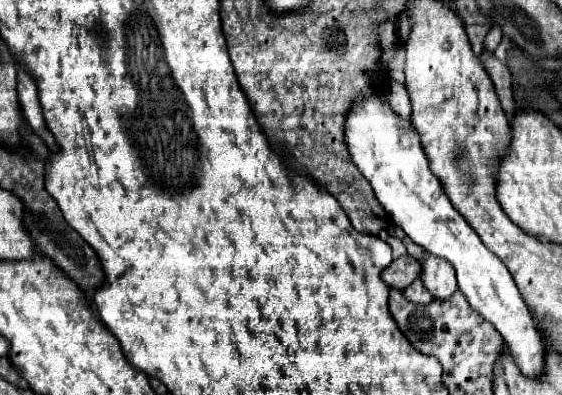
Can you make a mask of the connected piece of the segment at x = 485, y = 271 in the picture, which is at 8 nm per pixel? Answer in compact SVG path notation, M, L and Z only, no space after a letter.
M373 95L369 99L353 103L345 125L345 141L349 145L349 153L361 175L371 183L379 203L385 207L395 225L399 225L407 233L407 237L411 237L411 241L421 245L425 251L453 265L459 289L465 295L467 303L501 333L519 371L529 379L543 377L545 341L541 339L533 315L519 295L509 269L481 243L479 235L447 199L439 179L427 165L425 151L411 121L403 123L391 111L385 95Z

